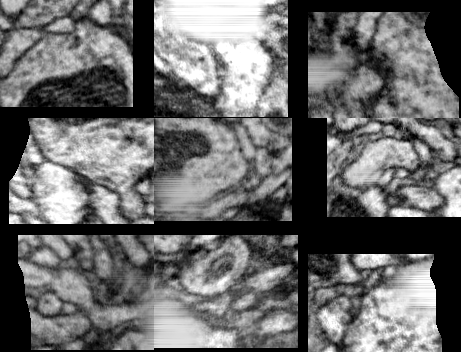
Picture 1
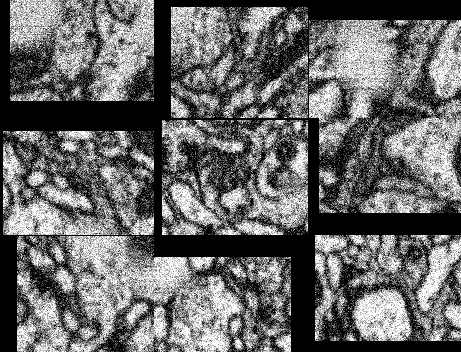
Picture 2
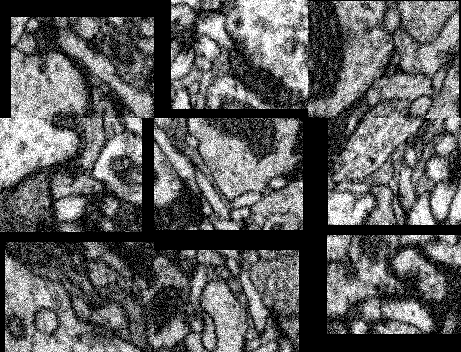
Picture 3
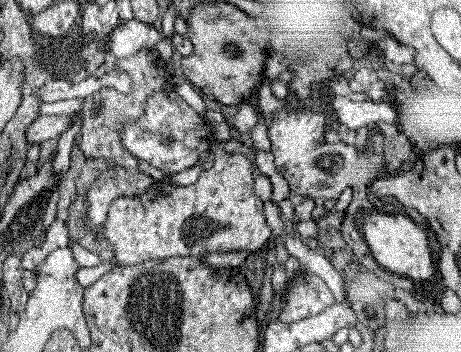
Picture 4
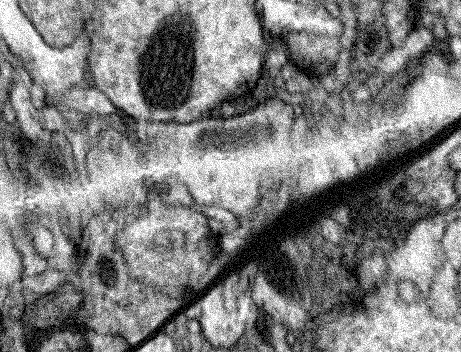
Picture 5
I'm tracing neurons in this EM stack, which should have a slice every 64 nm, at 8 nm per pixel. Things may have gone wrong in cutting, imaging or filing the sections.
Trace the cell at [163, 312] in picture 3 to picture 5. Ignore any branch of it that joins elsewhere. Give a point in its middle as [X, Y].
[282, 288]

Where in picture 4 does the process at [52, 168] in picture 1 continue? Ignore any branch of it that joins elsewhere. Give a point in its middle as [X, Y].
[279, 340]

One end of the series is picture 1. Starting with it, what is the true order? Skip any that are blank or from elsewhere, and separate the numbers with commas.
1, 3, 5, 4, 2

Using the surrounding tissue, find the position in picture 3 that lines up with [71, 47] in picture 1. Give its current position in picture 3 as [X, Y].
[365, 32]

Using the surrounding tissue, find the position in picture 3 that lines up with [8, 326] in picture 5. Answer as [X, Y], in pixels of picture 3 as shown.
[460, 298]

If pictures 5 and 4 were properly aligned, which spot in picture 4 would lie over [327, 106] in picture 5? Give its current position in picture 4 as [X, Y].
[306, 241]

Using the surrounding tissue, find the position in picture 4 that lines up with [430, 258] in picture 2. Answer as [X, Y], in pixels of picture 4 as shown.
[356, 307]

